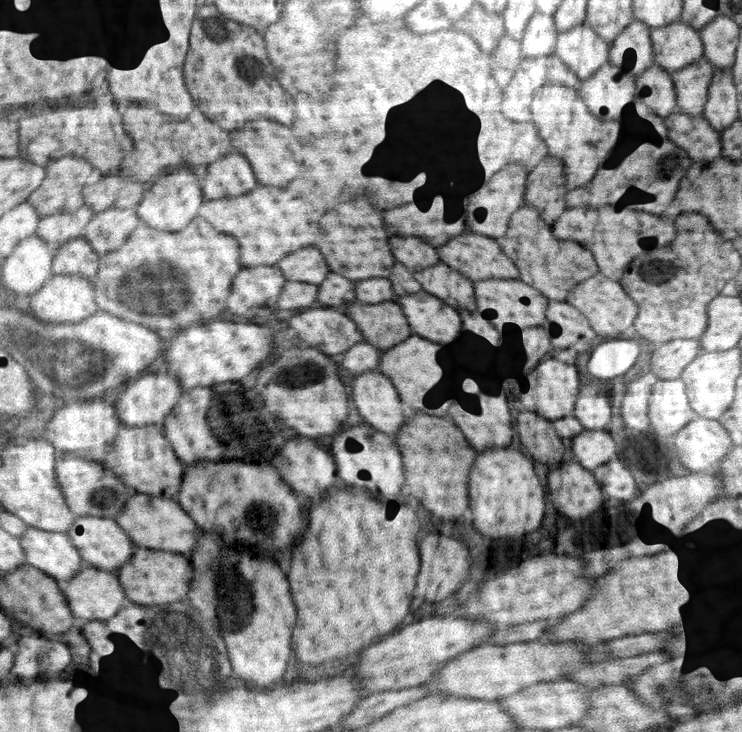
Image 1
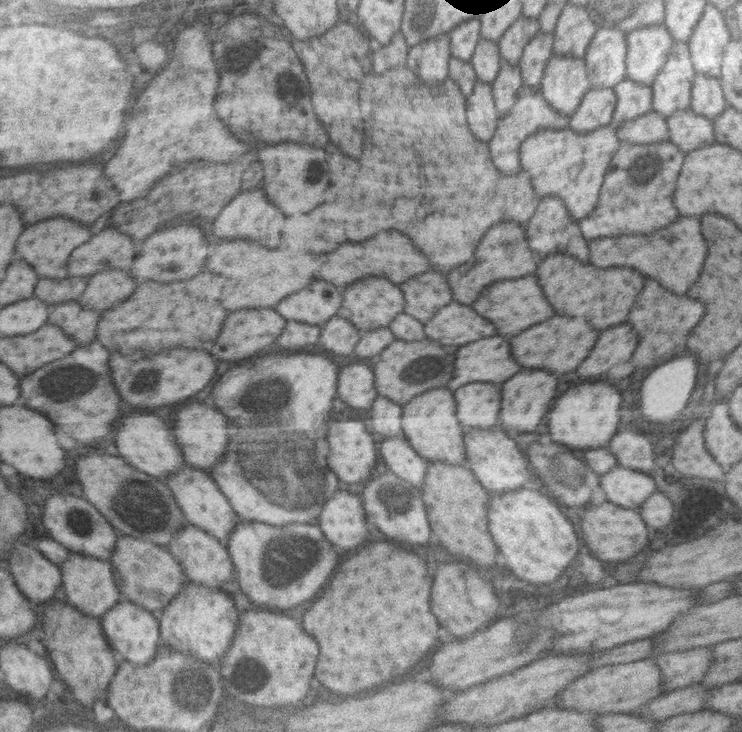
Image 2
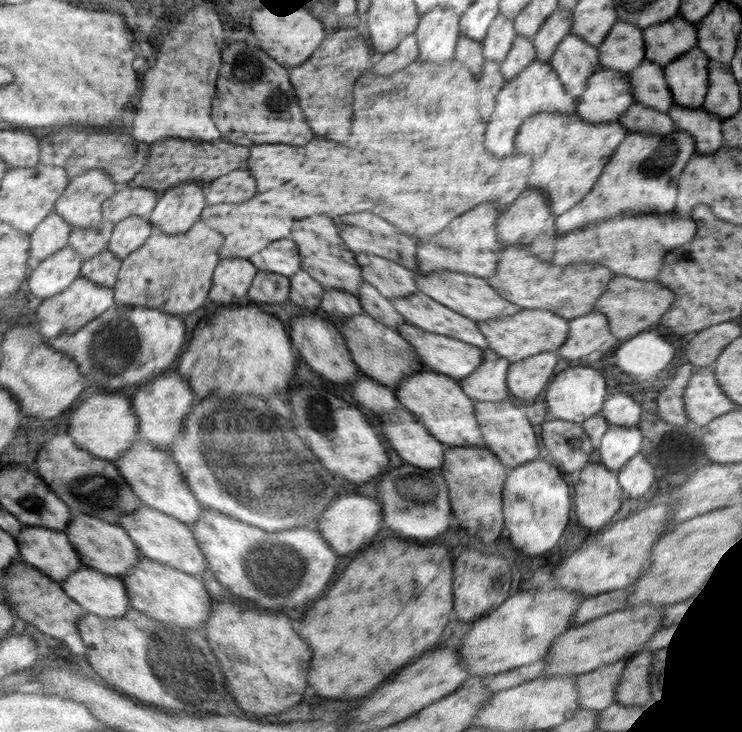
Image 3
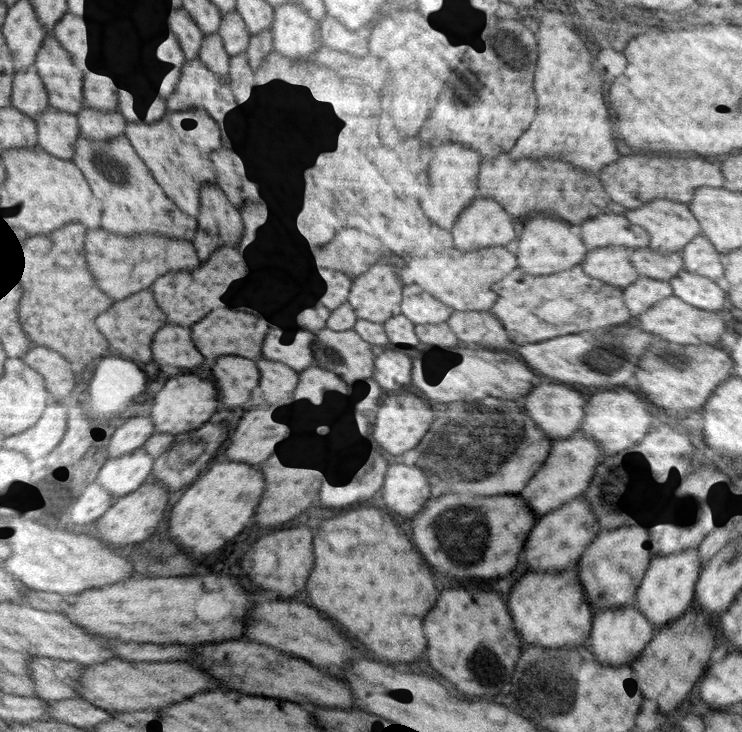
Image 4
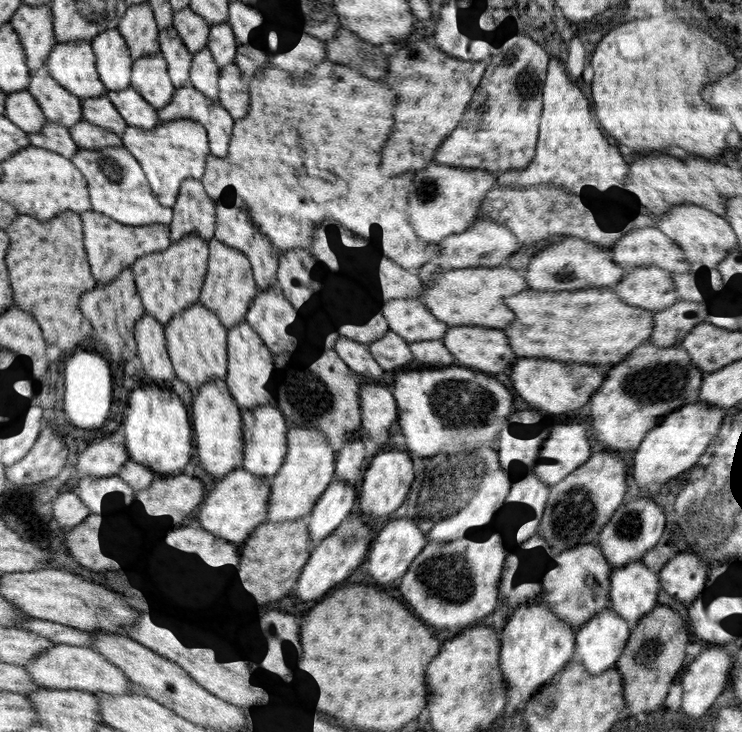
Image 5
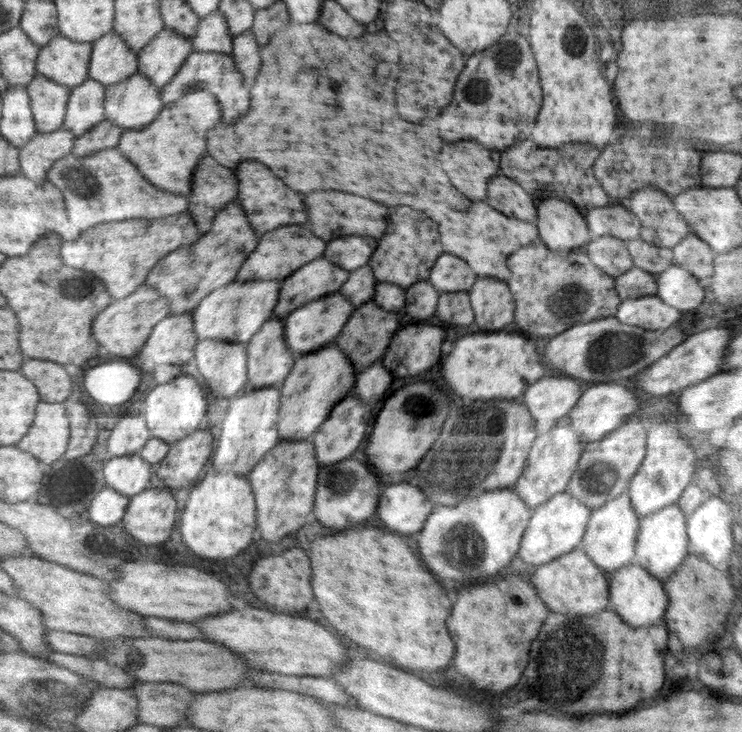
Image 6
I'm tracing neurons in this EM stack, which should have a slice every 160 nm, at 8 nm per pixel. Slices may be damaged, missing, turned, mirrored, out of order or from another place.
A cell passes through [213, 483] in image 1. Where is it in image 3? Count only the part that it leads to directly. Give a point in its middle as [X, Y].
[272, 570]

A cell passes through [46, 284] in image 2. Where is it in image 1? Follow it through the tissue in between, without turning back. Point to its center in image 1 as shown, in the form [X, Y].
[55, 230]

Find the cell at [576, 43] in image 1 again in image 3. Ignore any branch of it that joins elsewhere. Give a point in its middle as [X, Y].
[573, 63]

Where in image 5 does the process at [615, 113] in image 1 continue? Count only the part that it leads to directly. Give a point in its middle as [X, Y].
[133, 108]

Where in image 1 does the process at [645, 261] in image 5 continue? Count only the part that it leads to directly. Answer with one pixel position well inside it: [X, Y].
[120, 192]

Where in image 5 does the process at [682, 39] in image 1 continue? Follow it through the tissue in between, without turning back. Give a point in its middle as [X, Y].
[73, 65]

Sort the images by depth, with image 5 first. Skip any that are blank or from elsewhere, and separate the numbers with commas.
5, 2, 4, 3, 6, 1

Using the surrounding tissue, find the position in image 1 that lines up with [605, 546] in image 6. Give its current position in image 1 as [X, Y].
[125, 559]

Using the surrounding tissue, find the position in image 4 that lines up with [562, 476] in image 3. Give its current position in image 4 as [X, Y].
[200, 477]

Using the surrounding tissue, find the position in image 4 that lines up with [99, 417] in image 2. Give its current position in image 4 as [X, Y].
[646, 402]

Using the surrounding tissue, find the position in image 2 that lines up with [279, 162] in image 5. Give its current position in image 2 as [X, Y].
[444, 197]

